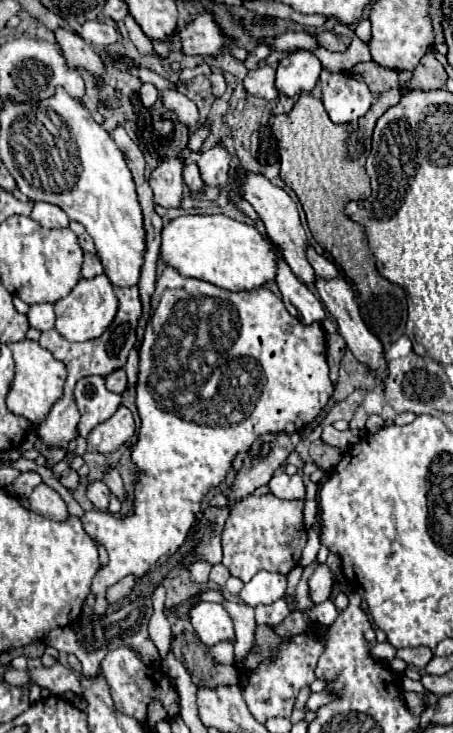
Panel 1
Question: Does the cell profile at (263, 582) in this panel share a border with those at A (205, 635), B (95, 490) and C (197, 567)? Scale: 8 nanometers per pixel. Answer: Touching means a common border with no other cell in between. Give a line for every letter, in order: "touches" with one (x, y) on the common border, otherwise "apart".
A: apart
B: apart
C: apart

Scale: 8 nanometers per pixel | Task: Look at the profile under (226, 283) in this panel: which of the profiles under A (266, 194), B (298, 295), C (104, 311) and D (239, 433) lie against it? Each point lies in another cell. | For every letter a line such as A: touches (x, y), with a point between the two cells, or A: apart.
A: touches (276, 244)
B: touches (276, 268)
C: apart
D: touches (211, 282)

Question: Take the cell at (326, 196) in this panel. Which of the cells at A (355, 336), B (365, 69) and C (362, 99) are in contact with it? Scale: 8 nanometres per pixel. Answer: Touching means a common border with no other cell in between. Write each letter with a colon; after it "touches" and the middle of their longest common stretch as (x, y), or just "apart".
A: touches (361, 315)
B: touches (387, 90)
C: touches (329, 115)

